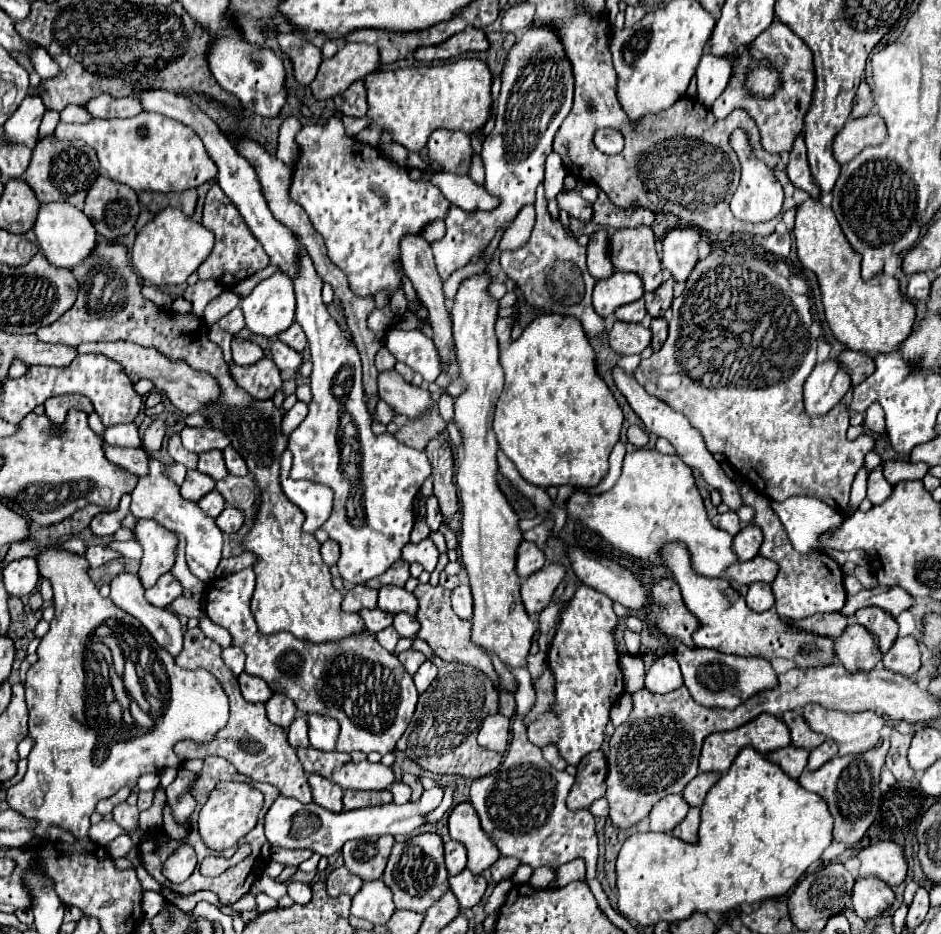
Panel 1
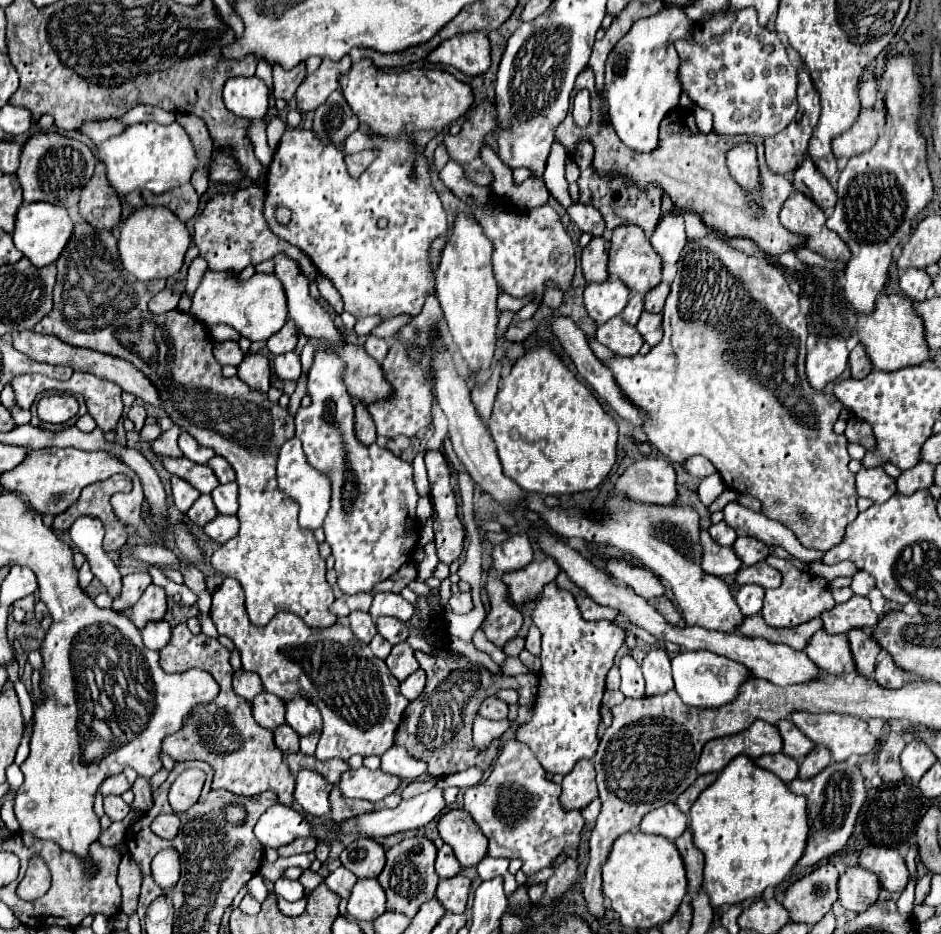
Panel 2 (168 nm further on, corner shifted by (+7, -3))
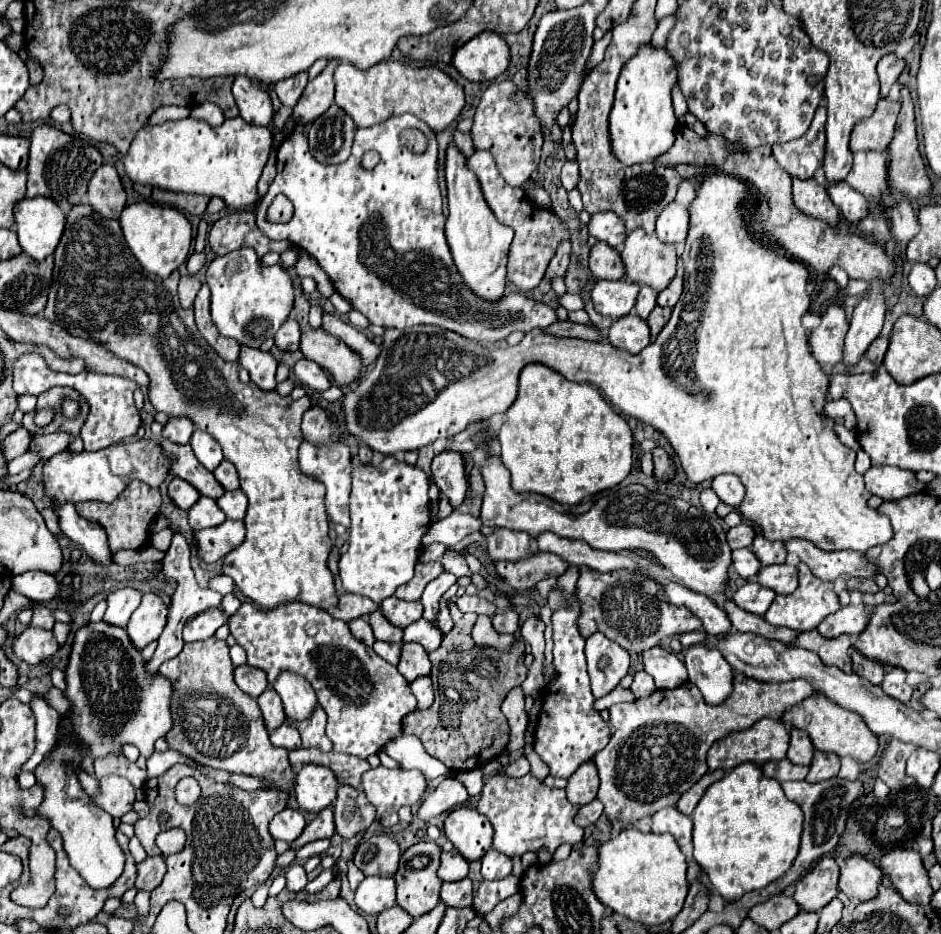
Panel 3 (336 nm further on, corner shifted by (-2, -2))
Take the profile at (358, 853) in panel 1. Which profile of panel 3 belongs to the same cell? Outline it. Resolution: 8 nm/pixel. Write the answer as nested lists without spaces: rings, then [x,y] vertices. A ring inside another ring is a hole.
[[[373,835],[359,843],[353,861],[365,875],[393,877],[397,873],[399,857],[401,849],[391,837]]]

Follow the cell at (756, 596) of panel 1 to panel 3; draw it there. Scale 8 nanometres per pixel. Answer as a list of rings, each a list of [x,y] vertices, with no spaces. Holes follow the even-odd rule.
[[[749,581],[745,583],[737,593],[735,593],[735,603],[745,609],[745,611],[751,611],[751,609],[759,609],[759,611],[751,611],[755,615],[765,615],[765,611],[769,609],[769,605],[773,603],[775,599],[775,591],[769,591],[767,587],[759,585],[757,581]]]

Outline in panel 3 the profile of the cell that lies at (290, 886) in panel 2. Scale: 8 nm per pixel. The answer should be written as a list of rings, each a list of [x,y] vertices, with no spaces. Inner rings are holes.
[[[293,861],[289,865],[289,869],[287,869],[285,875],[287,875],[287,889],[291,889],[295,893],[299,893],[299,891],[305,889],[305,885],[307,885],[307,873],[305,873],[305,869],[303,869],[303,865],[299,861]]]

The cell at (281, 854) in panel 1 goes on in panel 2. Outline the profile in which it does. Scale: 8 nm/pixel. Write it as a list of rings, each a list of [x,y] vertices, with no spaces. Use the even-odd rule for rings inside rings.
[[[298,838],[298,840],[294,840],[292,844],[280,846],[280,848],[278,848],[278,856],[288,858],[288,856],[294,856],[294,854],[314,852],[314,848],[316,848],[316,840],[312,840],[312,838]]]

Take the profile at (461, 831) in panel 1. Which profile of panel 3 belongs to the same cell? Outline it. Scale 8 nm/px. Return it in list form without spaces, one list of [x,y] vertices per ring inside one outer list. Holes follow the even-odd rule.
[[[473,807],[453,809],[445,819],[445,835],[453,847],[467,859],[481,859],[491,847],[493,827],[487,817],[483,817]]]

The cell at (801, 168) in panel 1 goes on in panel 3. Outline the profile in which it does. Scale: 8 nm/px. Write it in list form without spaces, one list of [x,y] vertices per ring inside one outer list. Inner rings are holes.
[[[841,181],[841,183],[829,185],[827,191],[829,191],[835,207],[839,207],[843,211],[843,217],[849,223],[857,223],[867,217],[867,213],[869,213],[867,199],[859,191],[855,191],[849,183]]]

